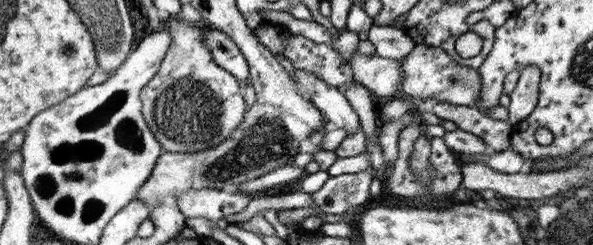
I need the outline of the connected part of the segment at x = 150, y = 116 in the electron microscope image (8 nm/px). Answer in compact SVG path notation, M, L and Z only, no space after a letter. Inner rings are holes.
M173 16L163 27L171 35L171 43L158 70L139 93L143 119L162 151L193 153L207 150L223 143L223 139L241 125L246 111L242 87L230 73L213 63L201 39L204 24L192 25ZM183 81L187 83L185 87L171 85Z

